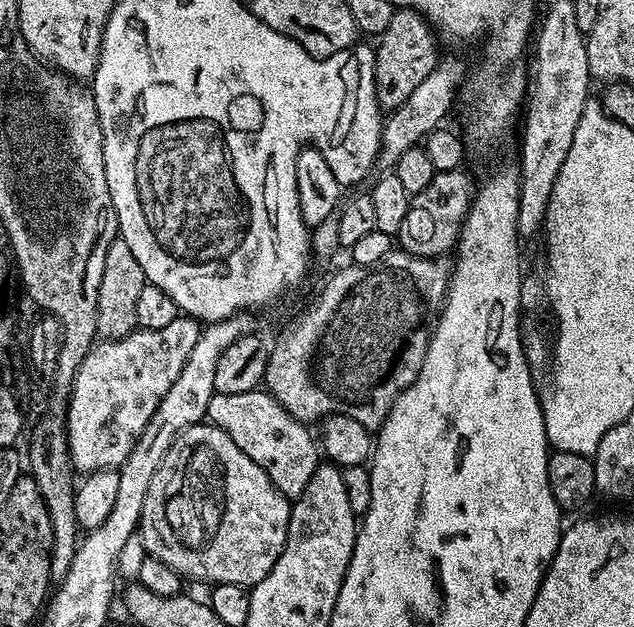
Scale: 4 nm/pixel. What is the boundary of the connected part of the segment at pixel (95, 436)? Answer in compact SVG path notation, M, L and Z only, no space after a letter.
M177 315L167 327L137 328L122 339L101 340L89 349L76 372L66 410L68 455L77 474L119 470L126 463L146 423L158 411L158 403L174 387L174 379L182 375L182 367L186 367L186 359L190 359L190 351L198 343L201 328L201 322Z

